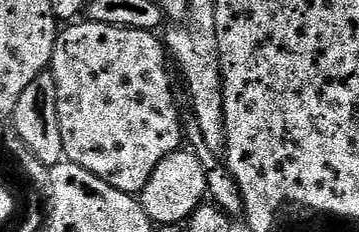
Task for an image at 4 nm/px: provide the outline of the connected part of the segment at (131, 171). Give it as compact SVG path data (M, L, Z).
M91 19L62 27L53 47L51 71L55 78L65 160L83 166L83 170L103 178L115 190L140 194L143 186L147 186L147 178L155 174L155 166L183 144L183 112L177 109L169 66L171 70L162 37L152 31L101 25Z

